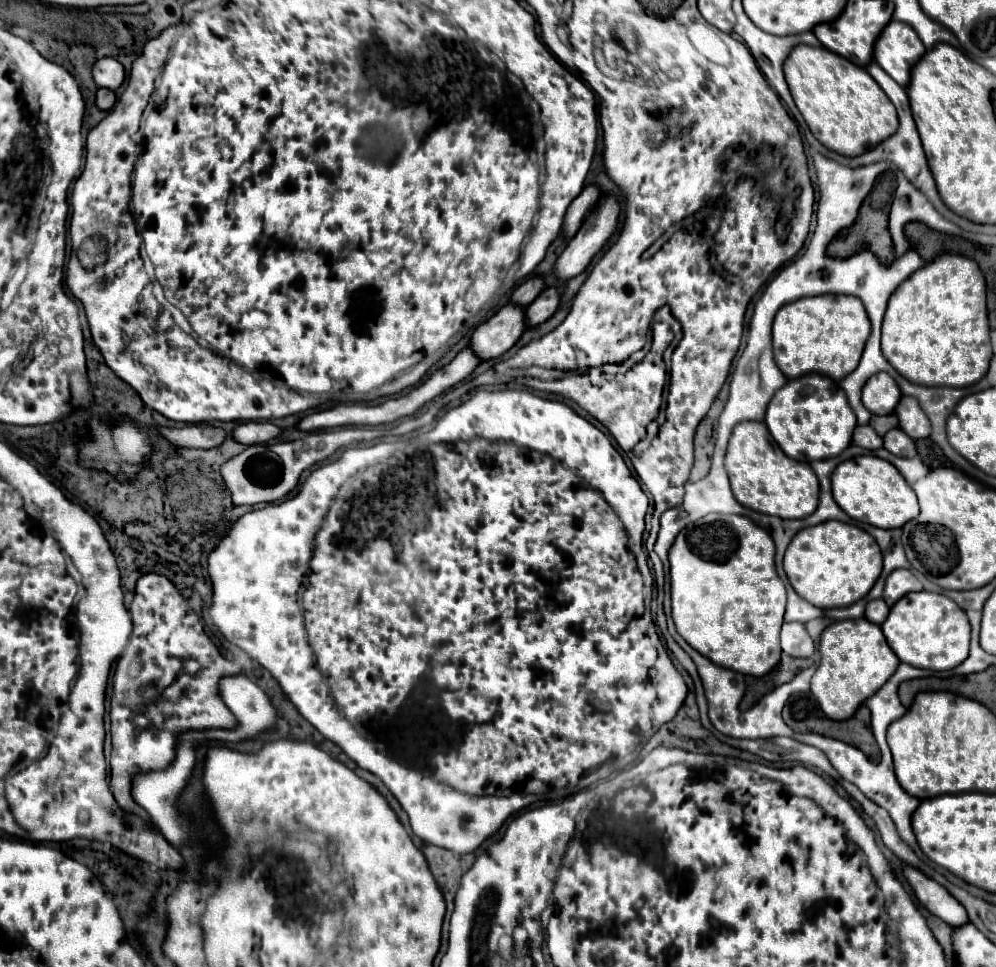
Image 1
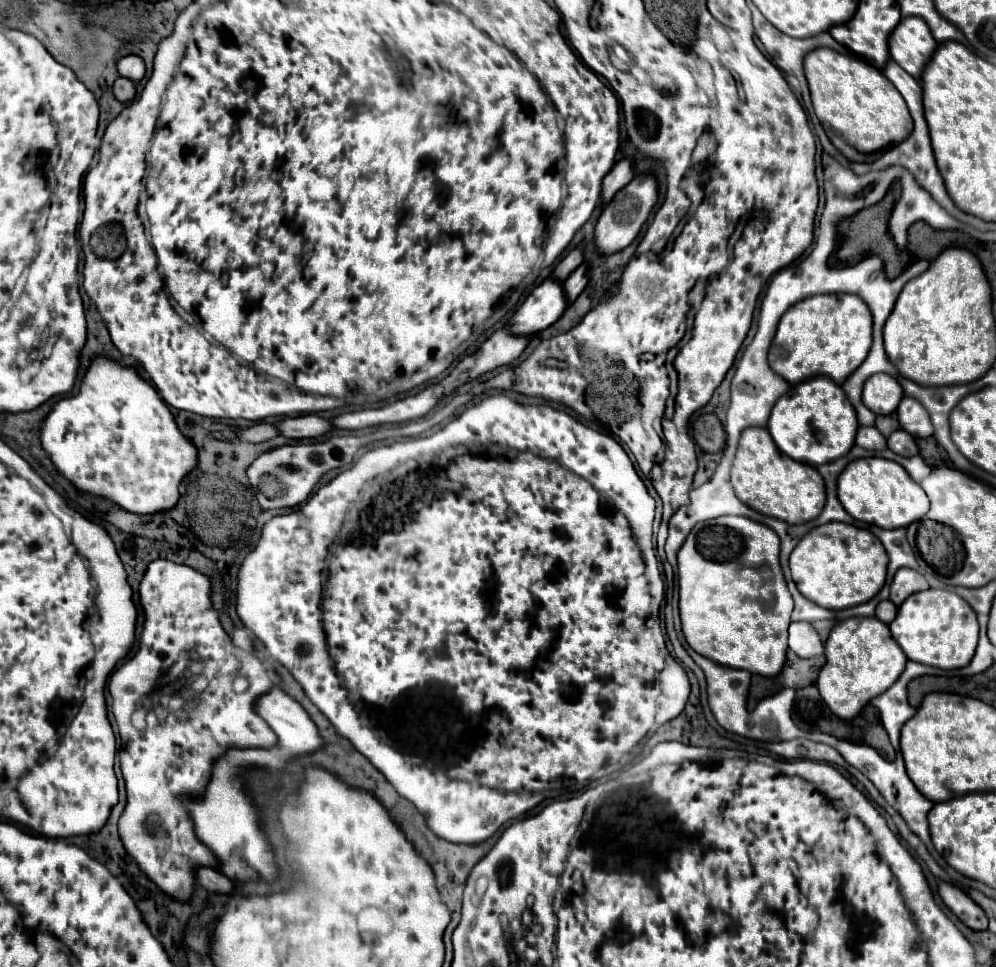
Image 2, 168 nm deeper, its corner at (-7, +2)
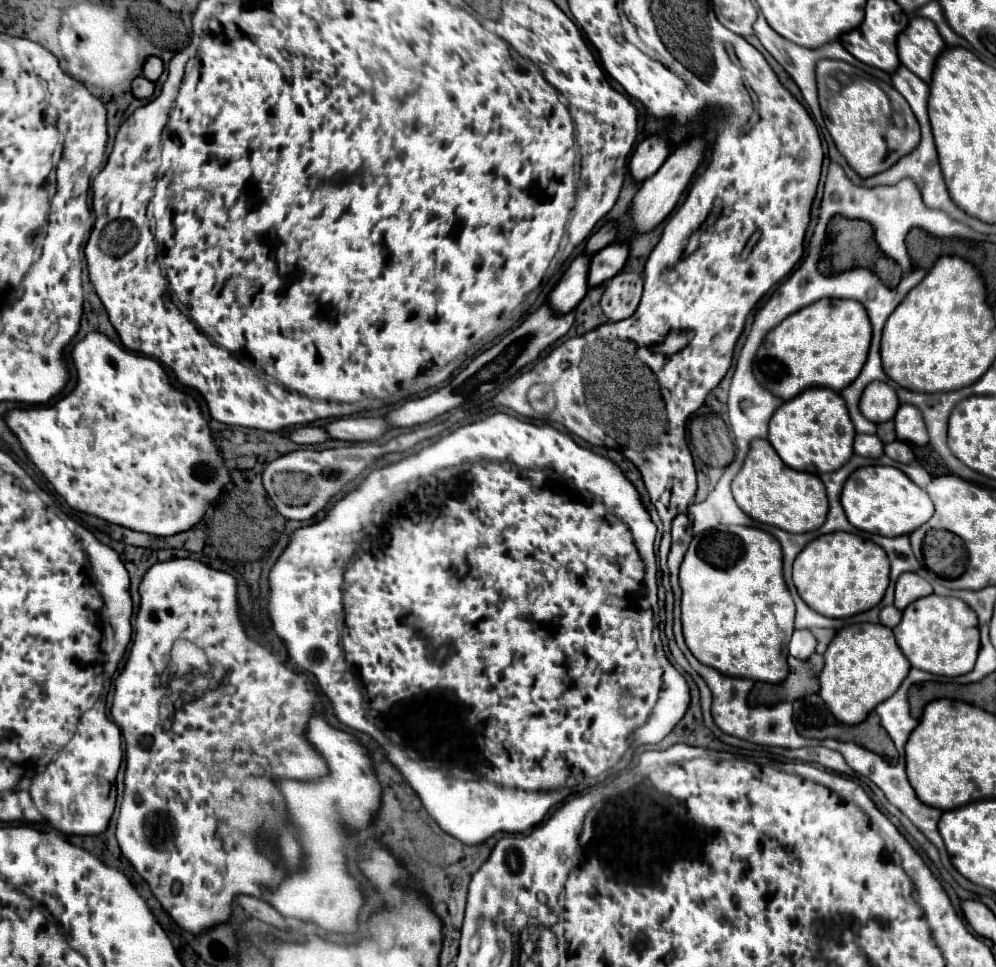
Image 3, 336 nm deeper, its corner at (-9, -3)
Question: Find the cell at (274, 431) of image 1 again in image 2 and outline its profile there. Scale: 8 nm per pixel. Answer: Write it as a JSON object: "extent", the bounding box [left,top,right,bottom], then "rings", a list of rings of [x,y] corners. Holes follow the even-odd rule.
{"extent":[278,414,334,438],"rings":[[[316,414],[296,416],[296,418],[284,418],[278,424],[278,434],[286,438],[316,438],[326,432],[330,432],[334,426],[330,426],[330,420],[324,420]]]}

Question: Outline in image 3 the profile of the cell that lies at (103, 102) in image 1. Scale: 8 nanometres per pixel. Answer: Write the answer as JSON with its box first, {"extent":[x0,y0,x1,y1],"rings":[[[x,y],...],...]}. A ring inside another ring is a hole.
{"extent":[132,77,156,99],"rings":[[[138,77],[138,79],[134,79],[134,83],[132,83],[132,93],[134,93],[138,99],[148,99],[148,97],[152,97],[154,89],[156,89],[156,85],[154,85],[152,81],[148,81],[146,77]]]}

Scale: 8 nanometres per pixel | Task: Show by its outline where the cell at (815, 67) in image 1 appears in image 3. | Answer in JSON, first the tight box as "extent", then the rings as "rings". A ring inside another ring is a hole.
{"extent":[816,59,920,177],"rings":[[[824,59],[816,67],[820,107],[826,129],[838,151],[860,177],[872,177],[892,167],[920,143],[920,127],[906,99],[888,83],[844,61]]]}

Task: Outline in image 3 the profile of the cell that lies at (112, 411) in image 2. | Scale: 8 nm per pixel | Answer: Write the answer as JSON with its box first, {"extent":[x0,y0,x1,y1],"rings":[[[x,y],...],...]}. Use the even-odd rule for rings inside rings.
{"extent":[4,333,230,537],"rings":[[[88,333],[82,341],[78,341],[72,349],[72,361],[76,365],[76,373],[78,373],[78,383],[72,389],[70,395],[62,397],[60,401],[56,401],[54,405],[40,405],[40,407],[26,407],[26,409],[12,409],[4,415],[6,425],[10,427],[10,431],[18,437],[18,441],[22,443],[24,453],[28,455],[28,459],[44,473],[44,477],[52,483],[52,487],[56,489],[58,495],[64,497],[64,501],[82,513],[94,515],[98,519],[104,519],[108,523],[116,523],[122,525],[126,529],[132,531],[140,531],[140,533],[148,533],[148,535],[158,535],[158,537],[170,537],[182,531],[190,531],[196,523],[200,523],[208,511],[208,507],[212,505],[212,501],[218,499],[218,495],[222,493],[224,485],[230,483],[230,469],[224,463],[222,451],[216,445],[212,431],[208,427],[208,421],[202,415],[202,409],[198,405],[198,401],[190,395],[186,395],[186,391],[182,391],[180,387],[172,385],[170,375],[166,373],[166,369],[156,361],[150,359],[146,355],[138,355],[132,353],[128,349],[124,349],[122,345],[114,343],[108,335],[104,333]]]}

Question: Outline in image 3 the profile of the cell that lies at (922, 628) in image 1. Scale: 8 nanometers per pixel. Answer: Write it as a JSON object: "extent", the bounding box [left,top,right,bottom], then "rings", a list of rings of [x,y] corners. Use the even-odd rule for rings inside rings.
{"extent":[894,593,980,677],"rings":[[[932,593],[928,597],[910,603],[904,611],[902,621],[894,627],[894,635],[898,647],[916,669],[948,677],[958,677],[974,669],[980,647],[978,617],[970,609],[970,605],[964,603],[962,599],[938,597]],[[932,667],[942,667],[942,669],[932,669]]]}

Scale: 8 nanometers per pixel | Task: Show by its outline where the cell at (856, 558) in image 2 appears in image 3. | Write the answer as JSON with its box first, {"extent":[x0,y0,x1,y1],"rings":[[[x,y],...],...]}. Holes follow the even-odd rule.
{"extent":[792,533,890,619],"rings":[[[852,533],[820,535],[804,547],[794,561],[792,581],[808,607],[834,619],[852,617],[878,605],[886,593],[890,575],[888,555],[872,541]]]}

